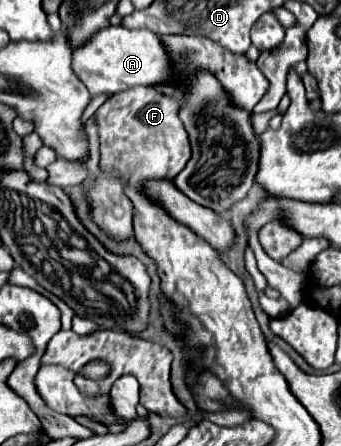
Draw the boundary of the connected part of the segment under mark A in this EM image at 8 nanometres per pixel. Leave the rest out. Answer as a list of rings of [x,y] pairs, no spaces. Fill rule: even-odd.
[[[103,27],[93,33],[83,45],[73,49],[73,73],[77,79],[95,95],[113,95],[135,85],[153,85],[169,79],[169,63],[165,63],[165,49],[157,33],[139,29],[131,31],[125,27]]]

